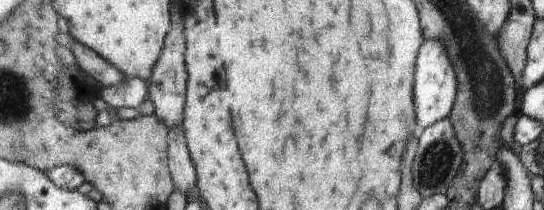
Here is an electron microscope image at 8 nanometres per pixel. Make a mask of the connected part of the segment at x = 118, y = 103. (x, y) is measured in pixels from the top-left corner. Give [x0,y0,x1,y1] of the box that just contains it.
[101,77,149,111]

